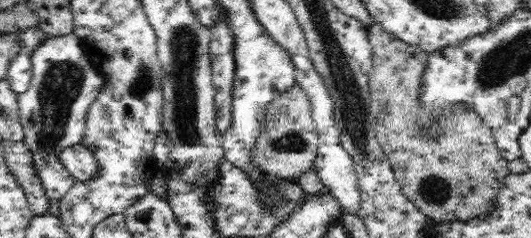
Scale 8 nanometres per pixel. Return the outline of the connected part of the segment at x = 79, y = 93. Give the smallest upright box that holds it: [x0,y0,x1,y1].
[18,33,106,216]

